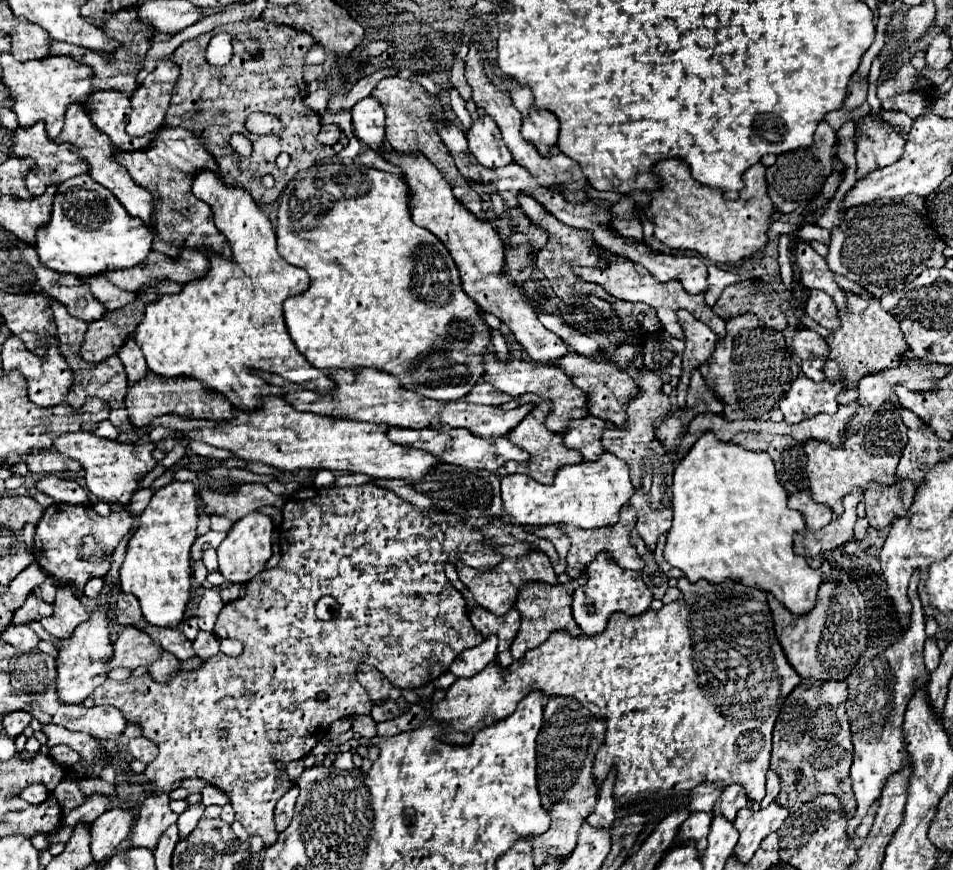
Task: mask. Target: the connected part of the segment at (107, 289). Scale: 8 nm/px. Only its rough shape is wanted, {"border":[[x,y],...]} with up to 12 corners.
{"border":[[104,275],[84,279],[108,311],[134,301],[132,293],[108,283]]}

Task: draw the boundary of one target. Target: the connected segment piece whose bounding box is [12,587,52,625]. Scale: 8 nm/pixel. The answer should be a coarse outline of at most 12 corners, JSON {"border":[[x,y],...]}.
{"border":[[34,593],[14,611],[16,625],[52,613],[52,605]]}

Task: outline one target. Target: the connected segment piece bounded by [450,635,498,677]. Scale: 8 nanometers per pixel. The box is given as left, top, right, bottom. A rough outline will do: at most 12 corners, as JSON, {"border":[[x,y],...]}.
{"border":[[498,637],[462,651],[450,665],[456,677],[472,677],[494,661]]}

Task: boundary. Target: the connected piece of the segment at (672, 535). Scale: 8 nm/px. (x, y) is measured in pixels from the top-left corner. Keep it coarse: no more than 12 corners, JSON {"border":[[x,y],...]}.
{"border":[[702,435],[672,483],[664,559],[770,591],[794,615],[822,571],[770,455]]}

